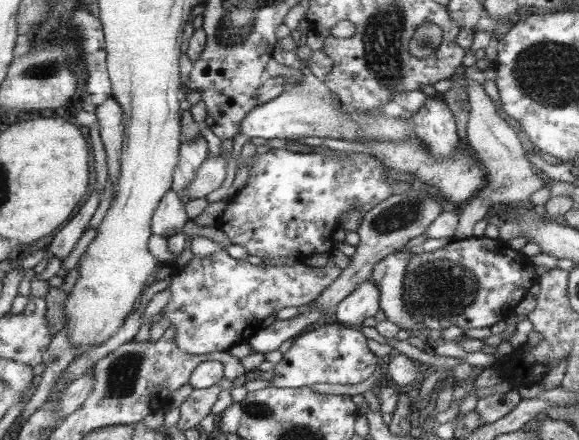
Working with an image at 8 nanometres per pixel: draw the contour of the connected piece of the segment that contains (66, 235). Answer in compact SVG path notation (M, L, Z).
M96 188L95 192L91 194L91 197L83 203L83 208L79 209L79 212L75 213L75 218L67 223L66 228L61 229L51 244L49 250L53 257L59 258L63 262L65 258L73 251L76 247L77 242L86 231L89 226L94 213L100 205L100 195Z

